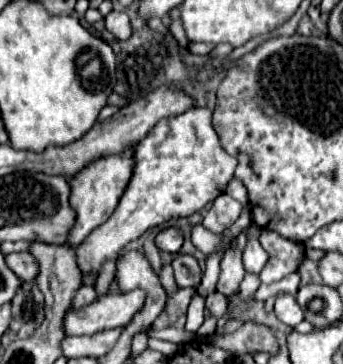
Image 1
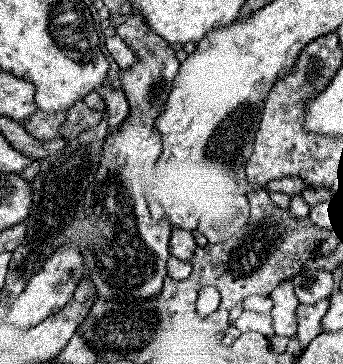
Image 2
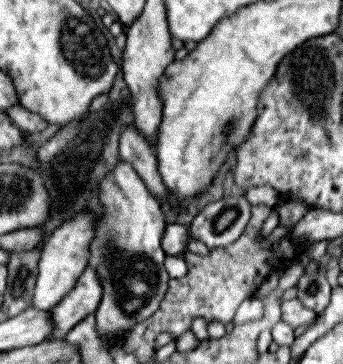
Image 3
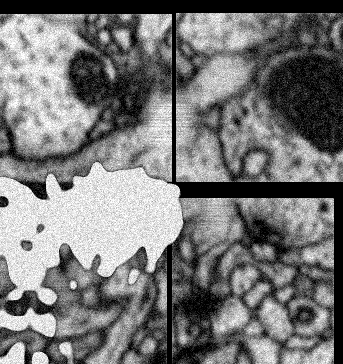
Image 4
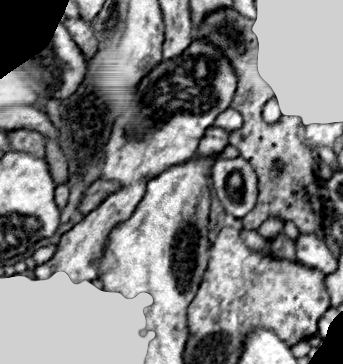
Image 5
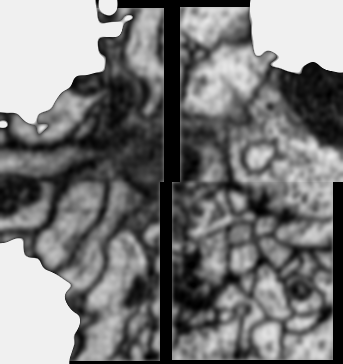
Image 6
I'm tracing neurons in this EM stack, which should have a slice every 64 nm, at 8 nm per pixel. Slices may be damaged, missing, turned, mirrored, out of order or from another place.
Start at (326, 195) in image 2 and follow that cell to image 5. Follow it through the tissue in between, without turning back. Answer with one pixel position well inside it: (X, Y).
(282, 247)

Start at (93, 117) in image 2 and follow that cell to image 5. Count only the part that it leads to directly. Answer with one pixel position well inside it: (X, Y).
(55, 158)

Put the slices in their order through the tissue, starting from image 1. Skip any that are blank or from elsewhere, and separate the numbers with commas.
1, 4, 6, 3, 5, 2

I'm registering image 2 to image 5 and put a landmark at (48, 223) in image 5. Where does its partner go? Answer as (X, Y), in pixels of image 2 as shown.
(103, 73)

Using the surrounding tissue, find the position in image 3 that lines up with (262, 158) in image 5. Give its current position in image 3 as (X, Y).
(227, 259)

